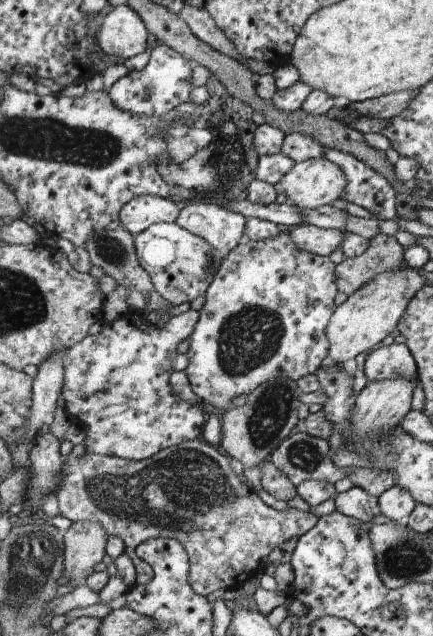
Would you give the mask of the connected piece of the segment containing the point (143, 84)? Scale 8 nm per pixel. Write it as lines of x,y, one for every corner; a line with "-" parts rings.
162,43
152,48
149,62
142,70
131,70
115,82
110,97
118,109
134,115
166,115
182,103
190,101
192,86
192,65
189,59
172,47

